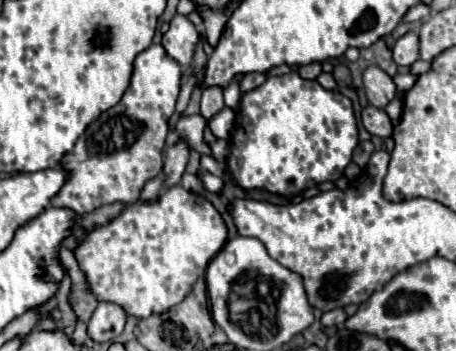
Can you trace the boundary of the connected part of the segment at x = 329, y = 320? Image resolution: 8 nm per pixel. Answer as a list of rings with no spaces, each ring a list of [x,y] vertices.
[[[337,308],[337,310],[329,310],[329,312],[325,312],[325,314],[321,316],[321,324],[323,324],[325,328],[331,328],[331,326],[339,326],[339,324],[343,324],[345,318],[347,318],[347,314],[343,312],[343,308]]]

